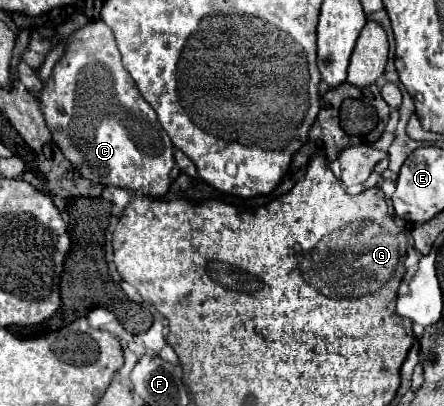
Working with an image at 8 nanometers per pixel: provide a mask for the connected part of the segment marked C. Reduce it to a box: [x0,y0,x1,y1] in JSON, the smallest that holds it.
[40,23,174,197]

